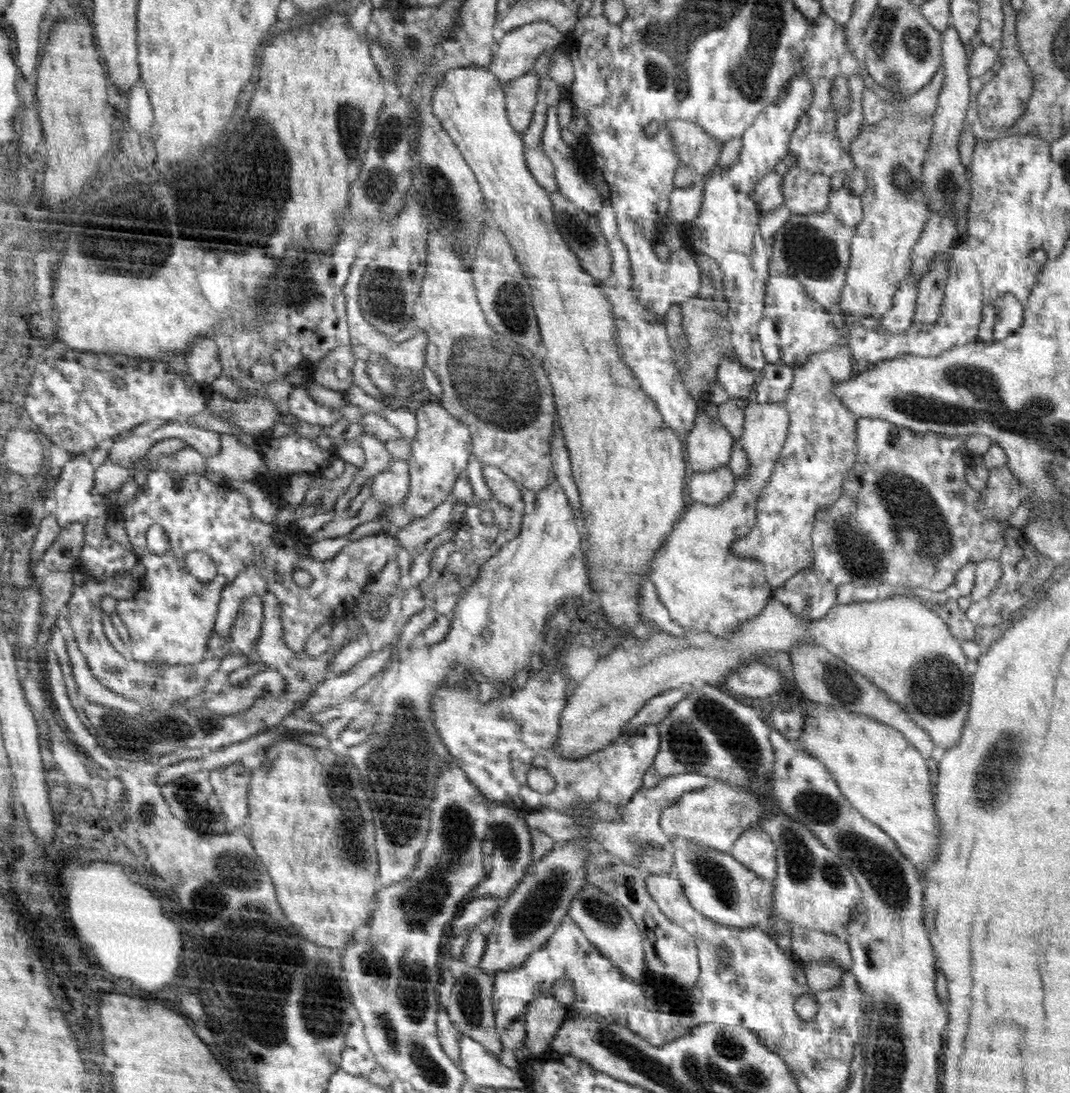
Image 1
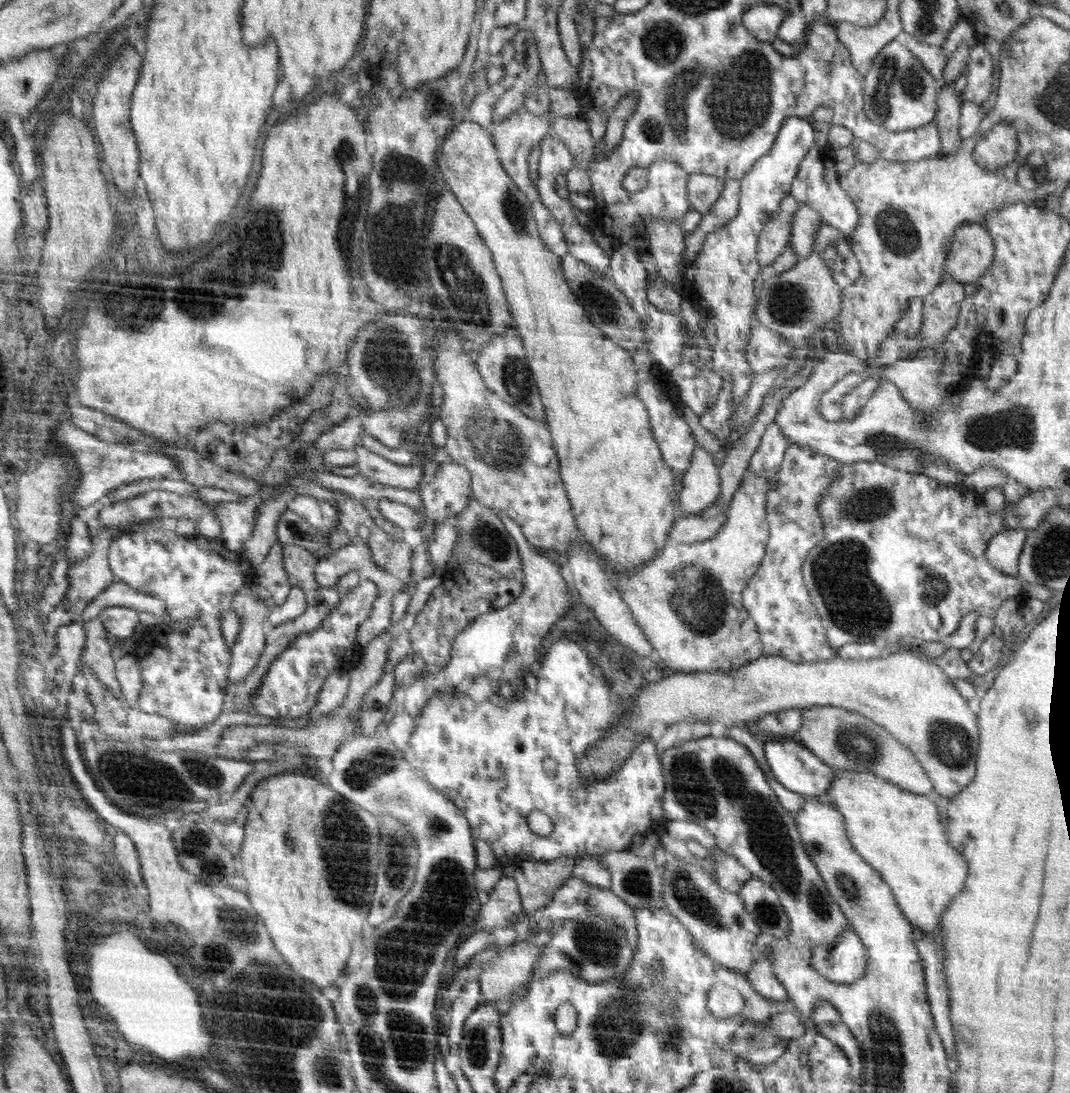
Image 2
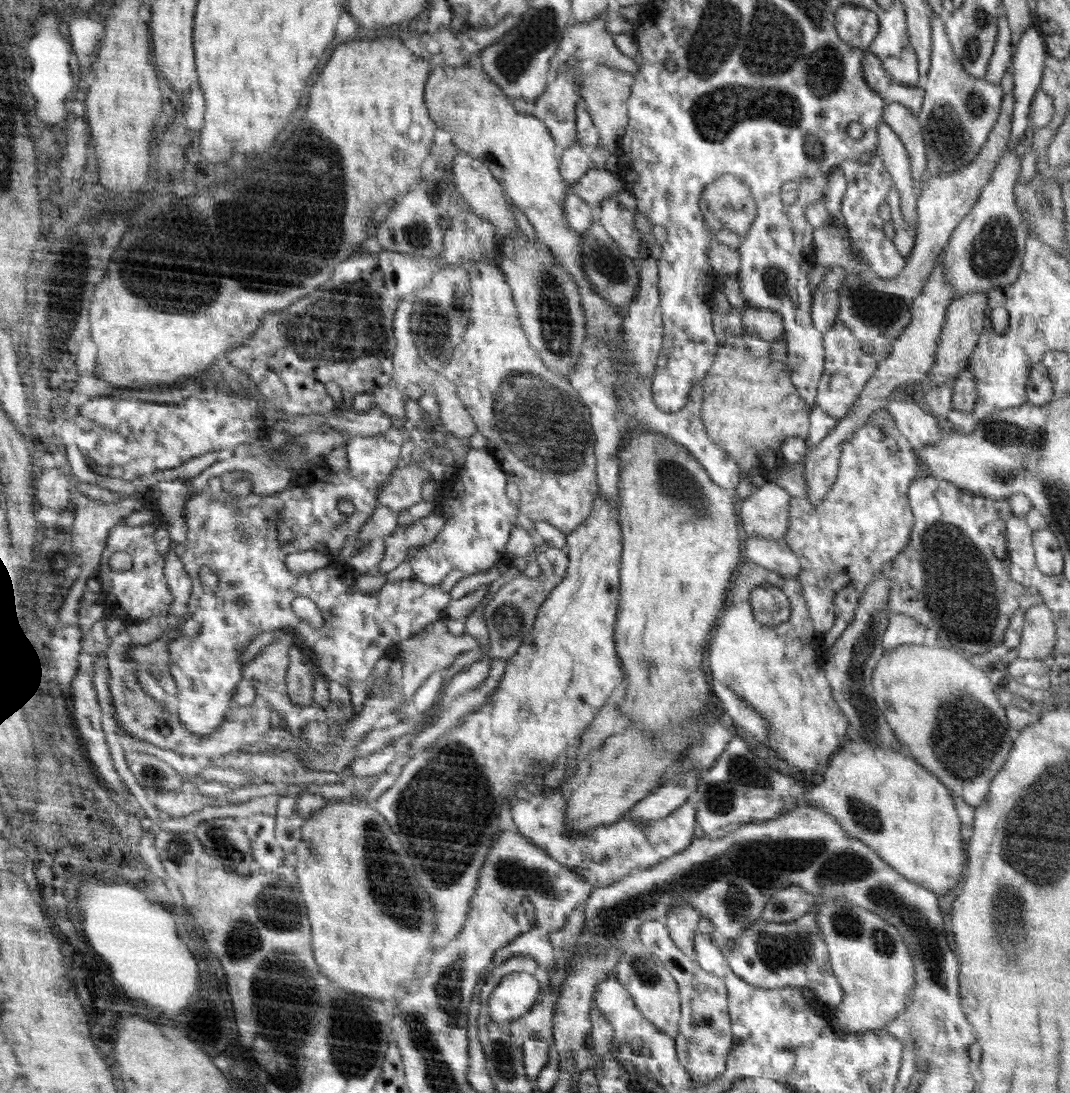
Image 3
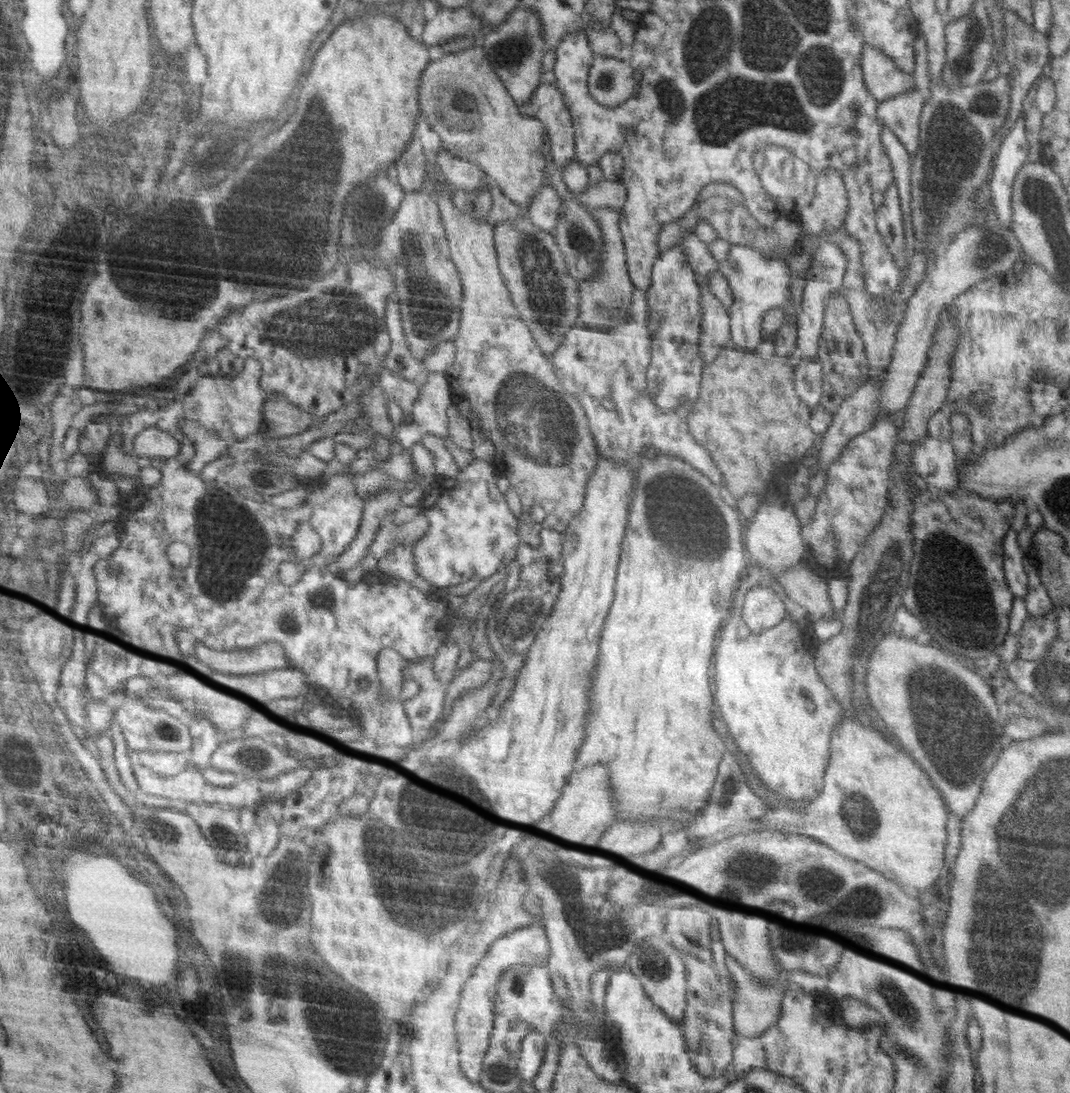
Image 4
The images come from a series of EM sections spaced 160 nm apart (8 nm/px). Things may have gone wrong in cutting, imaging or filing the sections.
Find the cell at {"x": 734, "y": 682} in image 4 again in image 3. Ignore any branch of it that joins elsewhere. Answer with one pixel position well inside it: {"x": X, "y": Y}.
{"x": 779, "y": 671}

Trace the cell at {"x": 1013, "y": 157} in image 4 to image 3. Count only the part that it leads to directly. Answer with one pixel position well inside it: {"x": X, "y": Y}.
{"x": 1030, "y": 53}

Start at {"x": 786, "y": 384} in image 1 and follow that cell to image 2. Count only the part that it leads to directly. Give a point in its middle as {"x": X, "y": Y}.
{"x": 765, "y": 462}

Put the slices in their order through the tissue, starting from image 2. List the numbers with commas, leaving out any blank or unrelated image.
2, 1, 3, 4

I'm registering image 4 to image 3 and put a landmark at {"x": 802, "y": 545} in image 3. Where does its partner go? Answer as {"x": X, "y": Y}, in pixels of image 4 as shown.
{"x": 800, "y": 549}

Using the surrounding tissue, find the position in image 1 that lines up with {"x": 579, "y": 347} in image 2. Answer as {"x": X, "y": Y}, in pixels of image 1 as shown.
{"x": 583, "y": 297}

